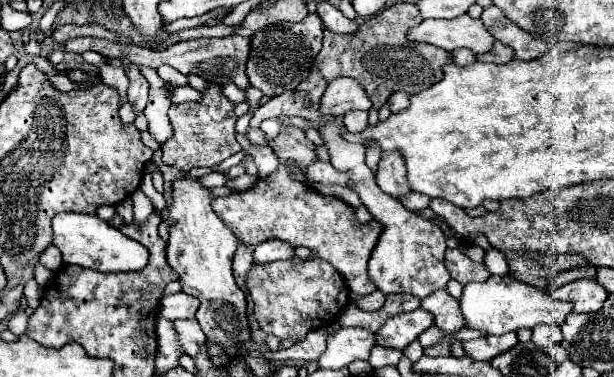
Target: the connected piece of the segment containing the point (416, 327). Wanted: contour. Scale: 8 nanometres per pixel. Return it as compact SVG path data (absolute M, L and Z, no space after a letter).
M417 308L413 312L395 314L387 318L383 326L377 330L377 344L383 348L405 350L429 326L433 326L433 314L429 314L423 308Z

